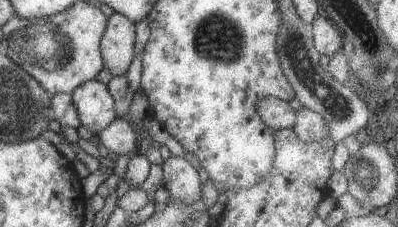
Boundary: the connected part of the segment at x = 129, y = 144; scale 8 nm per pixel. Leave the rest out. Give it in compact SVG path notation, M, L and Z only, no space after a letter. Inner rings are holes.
M117 118L110 123L97 136L100 143L103 143L108 151L113 151L117 155L135 155L136 132L132 125L125 118Z

